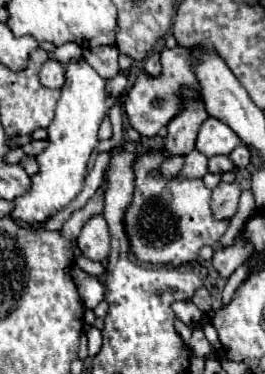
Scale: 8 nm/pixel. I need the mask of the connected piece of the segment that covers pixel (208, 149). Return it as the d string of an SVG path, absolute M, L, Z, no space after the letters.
M209 117L197 135L197 151L201 151L205 157L213 157L213 155L229 155L237 145L239 145L239 137L233 133L231 127L227 127L225 123L221 123L219 119Z

